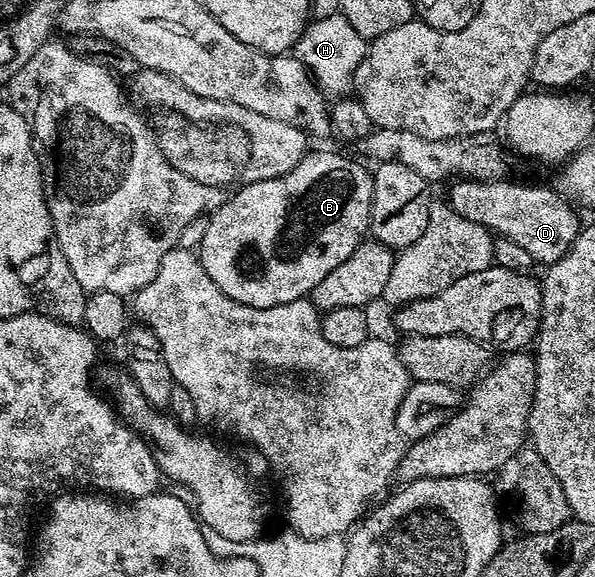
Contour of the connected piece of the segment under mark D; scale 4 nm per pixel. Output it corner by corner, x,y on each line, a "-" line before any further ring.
468,178
458,179
450,183
449,197
447,203
449,207
454,208
463,218
475,222
479,226
488,228
490,233
498,237
515,242
515,246
527,250
531,258
538,265
548,266
559,262
567,254
567,250
575,242
579,231
577,216
572,212
570,201
562,196
556,187
544,188
541,184
516,184
510,178
500,180
471,180

